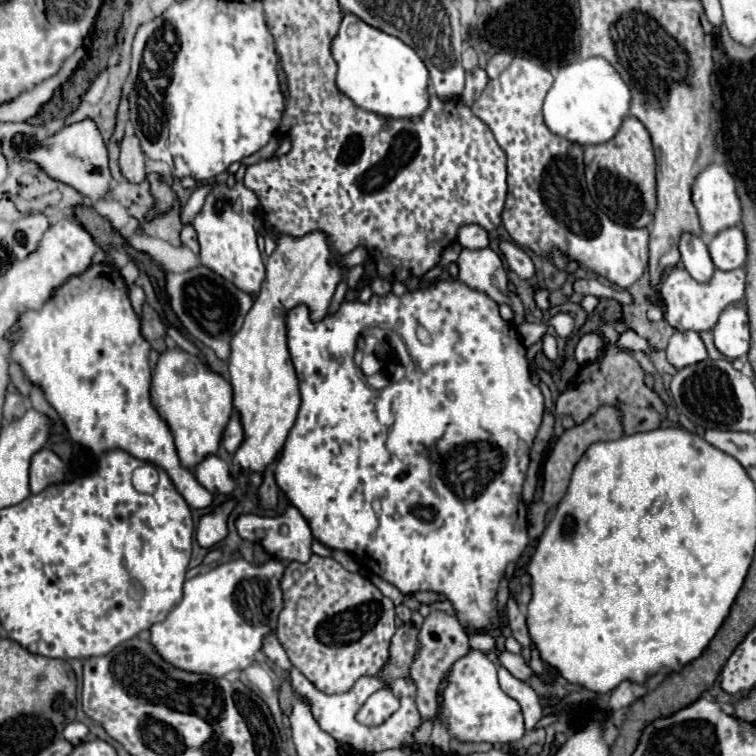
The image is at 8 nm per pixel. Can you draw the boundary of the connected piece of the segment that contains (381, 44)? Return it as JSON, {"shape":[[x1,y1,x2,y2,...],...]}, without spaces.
{"shape":[[345,14,331,50,339,66,337,88,359,104,359,108,385,118,423,116,429,104,429,70,411,46,363,24,357,16]]}

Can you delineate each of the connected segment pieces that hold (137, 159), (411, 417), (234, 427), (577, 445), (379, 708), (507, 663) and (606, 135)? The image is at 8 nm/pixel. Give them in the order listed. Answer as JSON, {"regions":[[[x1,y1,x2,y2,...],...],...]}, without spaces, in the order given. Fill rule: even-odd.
{"regions":[[[137,136,123,138,119,166,121,166,123,176,131,184,141,184,145,180,145,156,143,156,143,150,139,148]],[[439,280,427,290,413,290,405,292,401,298,395,294,387,296,371,296,369,302,359,300,343,300,339,310,335,314,327,314,323,320,313,322,311,312,307,306,295,306,287,312,287,344,291,352,291,360,299,378,301,388,301,408,295,420,295,426,291,428,287,442,281,452,281,460,277,460,275,480,279,488,287,494,291,504,299,508,299,512,307,518,313,536,333,550,345,550,353,554,355,560,361,562,361,566,381,576,383,580,397,586,403,594,415,594,423,590,431,590,437,594,447,596,447,600,457,610,457,618,465,628,481,630,481,628,501,628,503,622,497,612,497,586,499,578,503,576,509,562,515,562,523,550,527,548,527,508,521,498,521,488,525,480,525,472,529,466,529,448,533,446,533,438,539,430,541,418,543,418,543,394,537,384,531,382,529,366,527,366,527,350,521,344,513,324,505,322,499,316,499,306,495,300,491,300,485,292,473,290,461,280],[377,324,389,324,391,330,399,332,403,342,407,344,407,350,411,352,415,372,401,382,395,382,395,386,387,386,383,390,371,390,363,382,363,378,357,372,357,366,353,362,353,354,357,348,357,338,367,326]],[[235,414,235,422,229,420,229,424,227,424,225,432,223,432,223,448,229,454,233,454,235,448,241,444,241,440,243,440,243,428,239,424,239,414]],[[603,406,599,408,597,414,593,414,585,424,573,426,569,430,563,432,563,436,555,442,547,462,545,462,545,470,543,470,543,496,541,502,551,508,557,506,559,500,565,496,567,486,569,486,569,478,571,472,575,468,575,464,581,460,581,456,587,452,587,448,595,442,609,442,609,440,619,440,623,436,623,428,621,428,621,420,619,420,619,412,611,406]],[[379,690,379,692,371,694,369,700,363,704,357,720,361,724,375,726,375,724,381,724,383,720,387,720,387,716,391,716,397,708,399,708,399,700,391,694,391,690]],[[507,650,499,652,499,664,501,664,503,668,507,668,507,670,509,670,515,678,519,678,519,680,523,680,523,672,533,672,519,654,511,654,511,652,507,652]],[[589,58,559,70,555,84,545,98,543,116,551,132,587,146,609,142,629,116,629,108,631,90,619,72,605,58]]]}

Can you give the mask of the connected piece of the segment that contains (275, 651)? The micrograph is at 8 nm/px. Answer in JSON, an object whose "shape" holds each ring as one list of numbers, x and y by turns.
{"shape":[[267,636,267,644,263,644,263,654,265,654,279,670,283,670,283,672,289,674,291,664,289,664,289,658,287,658,283,646,279,644,277,636]]}

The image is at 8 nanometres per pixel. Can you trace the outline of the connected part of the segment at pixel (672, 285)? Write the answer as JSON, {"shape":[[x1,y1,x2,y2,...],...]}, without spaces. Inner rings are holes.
{"shape":[[675,266,663,286,661,286,661,296,667,302,667,308,671,310,671,320,673,320,673,328,679,332,705,332,705,330,713,330,721,312,731,306,733,302,743,302,745,298,745,270,737,268,731,272,723,272,723,270,715,270,713,278,707,282,697,282,689,276,689,272,681,266]]}

